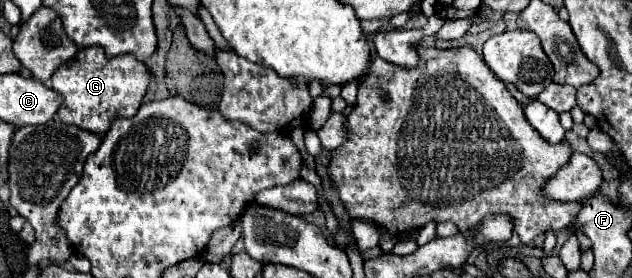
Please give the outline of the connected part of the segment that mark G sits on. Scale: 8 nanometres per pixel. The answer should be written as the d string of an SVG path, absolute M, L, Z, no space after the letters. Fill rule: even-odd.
M91 46L91 48L81 48L77 52L77 56L73 56L69 62L59 66L51 80L53 80L53 90L63 96L63 104L59 106L59 112L57 112L59 118L63 122L75 124L83 130L89 130L89 132L95 132L95 134L105 134L113 120L131 118L131 116L137 114L137 110L141 106L141 100L147 92L147 86L151 82L151 72L145 64L139 64L139 60L135 60L135 56L107 58L103 48Z

